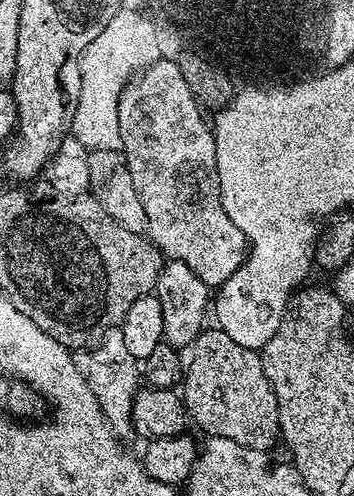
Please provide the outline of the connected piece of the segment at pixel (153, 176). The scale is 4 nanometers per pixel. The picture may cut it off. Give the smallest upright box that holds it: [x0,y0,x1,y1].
[117,58,249,289]

